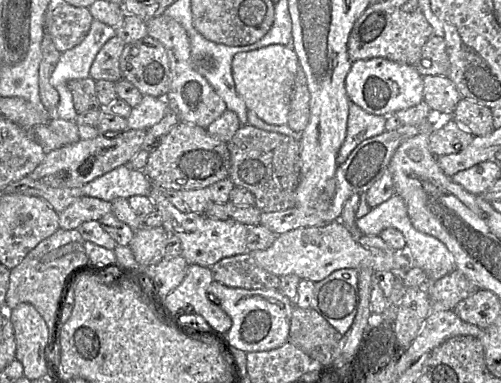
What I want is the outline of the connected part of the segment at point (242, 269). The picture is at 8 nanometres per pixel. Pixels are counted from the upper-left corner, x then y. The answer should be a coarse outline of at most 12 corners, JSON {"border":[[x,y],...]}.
{"border":[[252,255],[226,257],[213,280],[233,288],[279,289],[280,277]]}

